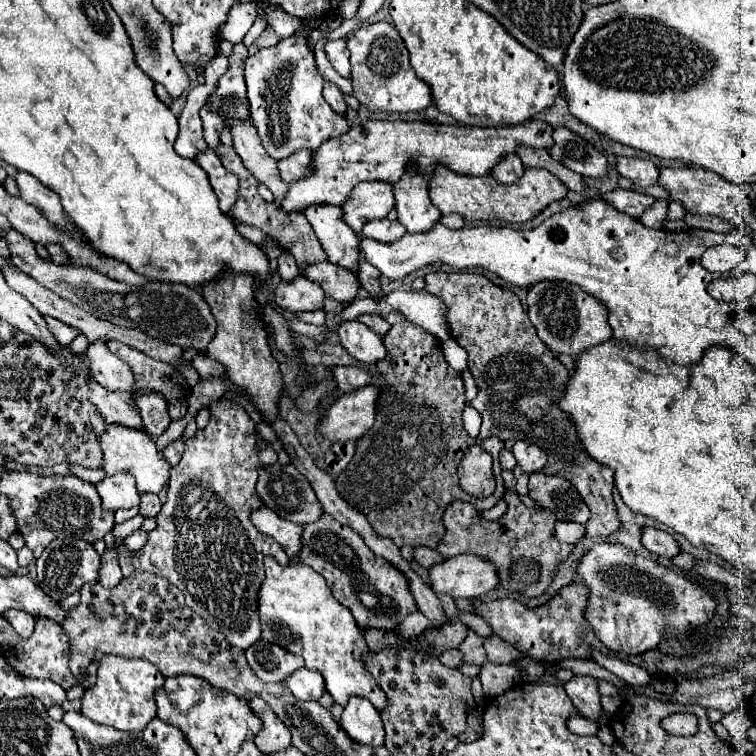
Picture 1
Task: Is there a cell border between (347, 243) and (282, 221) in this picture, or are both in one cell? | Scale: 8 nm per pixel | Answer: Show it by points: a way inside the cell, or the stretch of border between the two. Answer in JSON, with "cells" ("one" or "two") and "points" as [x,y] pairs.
{"cells":"two","points":[[300,211],[314,229],[320,244],[322,244],[323,251],[327,254],[327,261]]}

